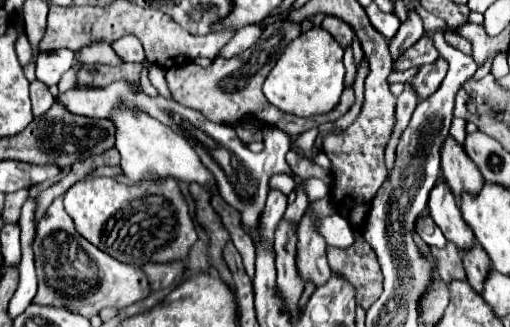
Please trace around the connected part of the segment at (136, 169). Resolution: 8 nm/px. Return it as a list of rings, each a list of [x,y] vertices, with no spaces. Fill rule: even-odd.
[[[118,110],[112,112],[112,122],[116,124],[116,148],[122,156],[122,172],[130,180],[142,180],[142,178],[176,178],[186,184],[200,184],[208,192],[216,192],[216,180],[214,174],[200,162],[198,154],[190,144],[166,128],[162,122],[150,118],[144,112],[134,110]]]

